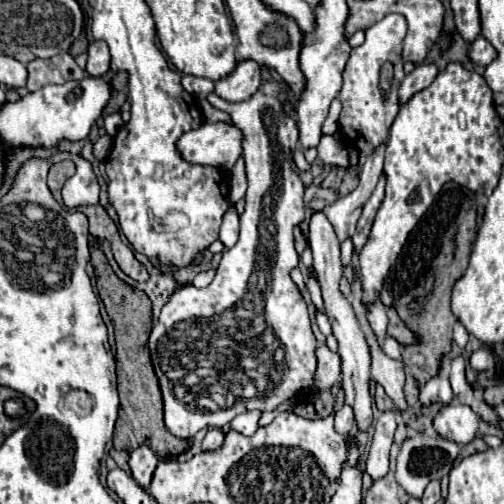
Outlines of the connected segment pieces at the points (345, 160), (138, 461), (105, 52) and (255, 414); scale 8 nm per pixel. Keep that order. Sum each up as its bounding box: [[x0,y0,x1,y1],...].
[[317,135,349,167],[129,445,159,487],[87,41,109,77],[231,409,261,435]]

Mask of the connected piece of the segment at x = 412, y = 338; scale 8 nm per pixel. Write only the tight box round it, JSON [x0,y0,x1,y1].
[387,309,419,345]

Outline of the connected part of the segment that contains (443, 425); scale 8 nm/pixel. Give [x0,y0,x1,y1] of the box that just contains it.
[433,405,479,445]

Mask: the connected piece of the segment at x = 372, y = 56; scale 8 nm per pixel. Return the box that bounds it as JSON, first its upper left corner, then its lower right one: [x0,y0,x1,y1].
[339,13,407,167]

